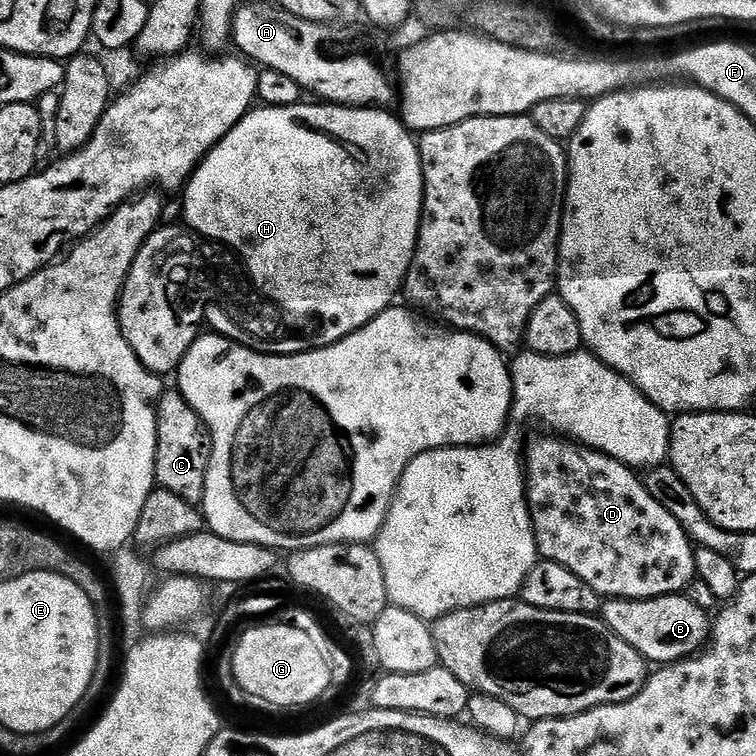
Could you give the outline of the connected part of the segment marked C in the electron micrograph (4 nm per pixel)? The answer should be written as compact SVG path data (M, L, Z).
M179 390L171 391L161 391L160 400L156 403L156 482L159 487L178 494L178 498L200 506L204 502L212 442L205 424L190 402L182 398Z

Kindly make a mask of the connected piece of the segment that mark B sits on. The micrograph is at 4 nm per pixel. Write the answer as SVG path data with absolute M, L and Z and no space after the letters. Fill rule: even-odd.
M672 593L657 599L607 599L602 608L605 627L638 650L649 663L675 663L701 651L711 635L711 621L708 622L703 610L687 596Z

